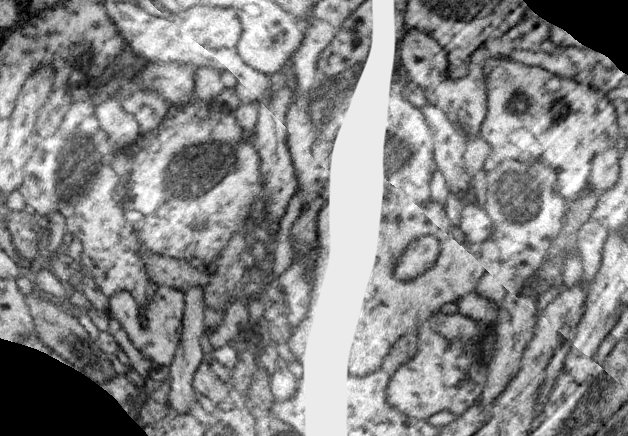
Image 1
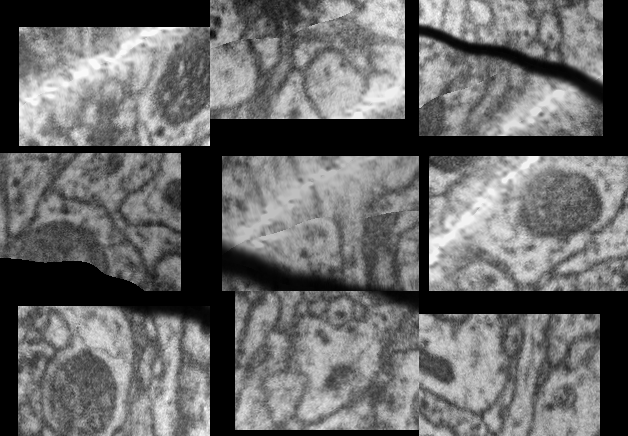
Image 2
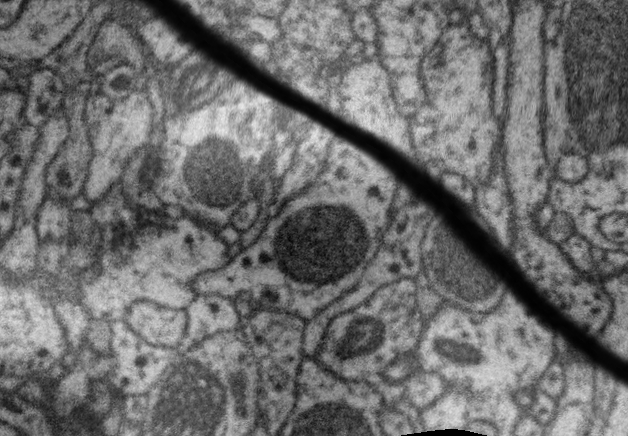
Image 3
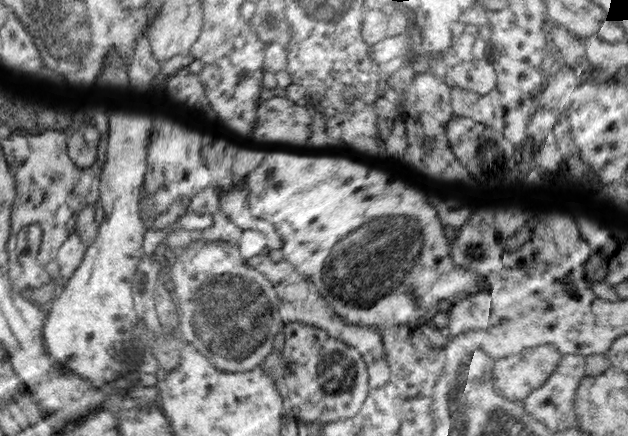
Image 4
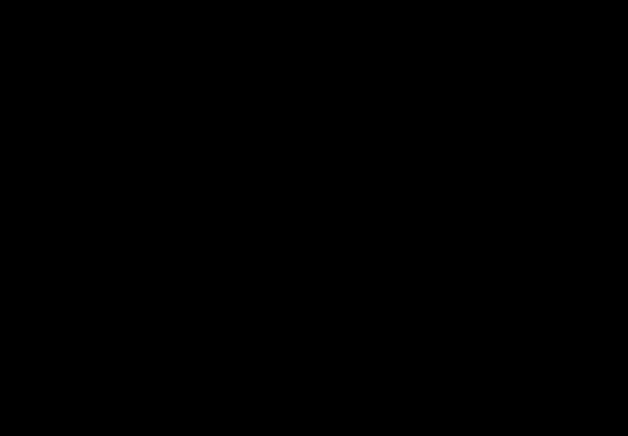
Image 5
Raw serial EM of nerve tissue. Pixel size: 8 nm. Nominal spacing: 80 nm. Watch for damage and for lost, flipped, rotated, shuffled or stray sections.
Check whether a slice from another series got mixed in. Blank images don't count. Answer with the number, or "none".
none

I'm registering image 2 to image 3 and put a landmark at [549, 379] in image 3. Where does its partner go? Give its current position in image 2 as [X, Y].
[492, 419]

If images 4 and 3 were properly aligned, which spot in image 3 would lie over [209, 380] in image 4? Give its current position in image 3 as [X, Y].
[505, 324]

